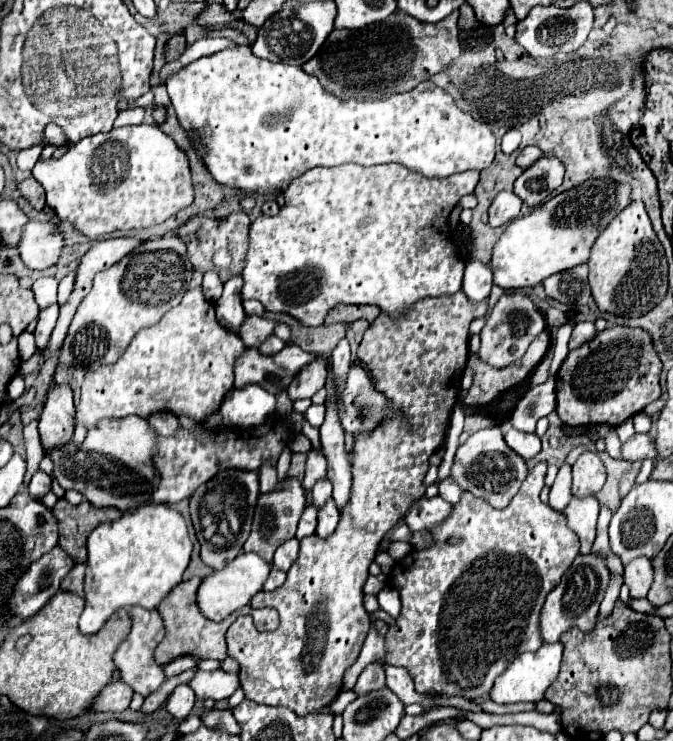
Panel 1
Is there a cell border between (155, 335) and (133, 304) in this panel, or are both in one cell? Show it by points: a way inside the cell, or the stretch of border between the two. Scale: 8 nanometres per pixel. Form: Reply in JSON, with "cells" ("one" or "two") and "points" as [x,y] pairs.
{"cells":"two","points":[[85,373],[95,372],[102,366],[115,364],[128,349],[130,342],[140,330],[155,326],[168,310],[180,304],[184,294],[191,289]]}

